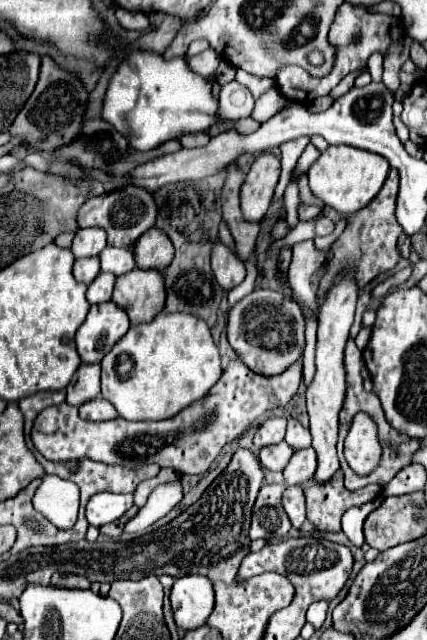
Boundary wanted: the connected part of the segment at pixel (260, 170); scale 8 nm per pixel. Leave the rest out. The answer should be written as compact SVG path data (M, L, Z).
M264 152L254 160L246 176L246 184L242 186L242 212L248 220L260 222L268 212L280 170L280 158L272 152Z

